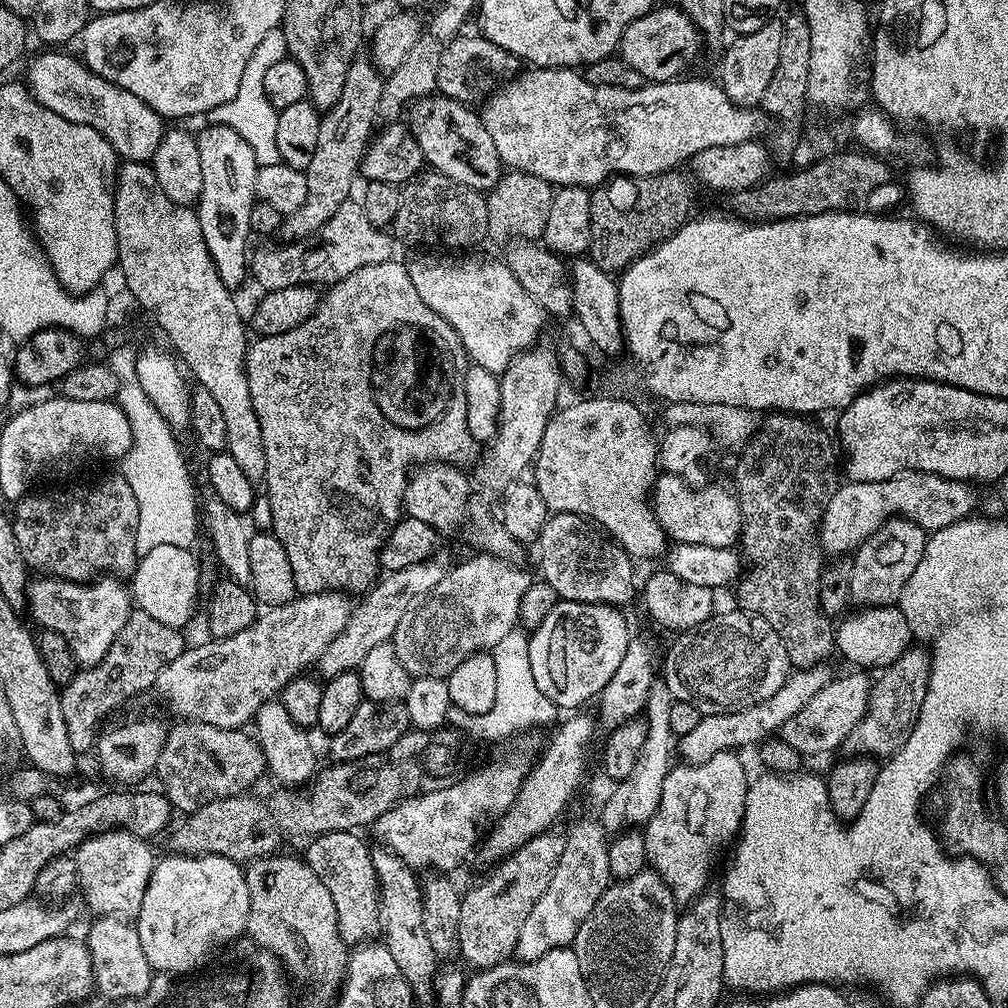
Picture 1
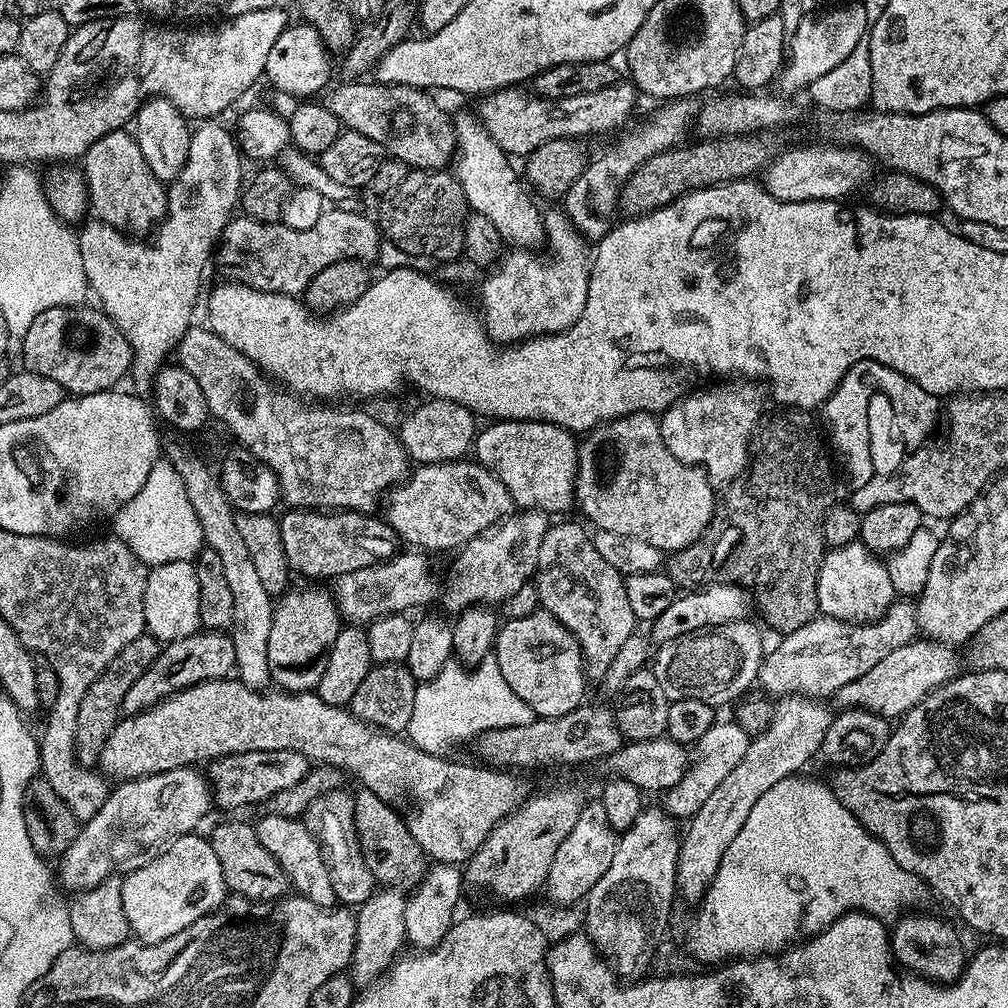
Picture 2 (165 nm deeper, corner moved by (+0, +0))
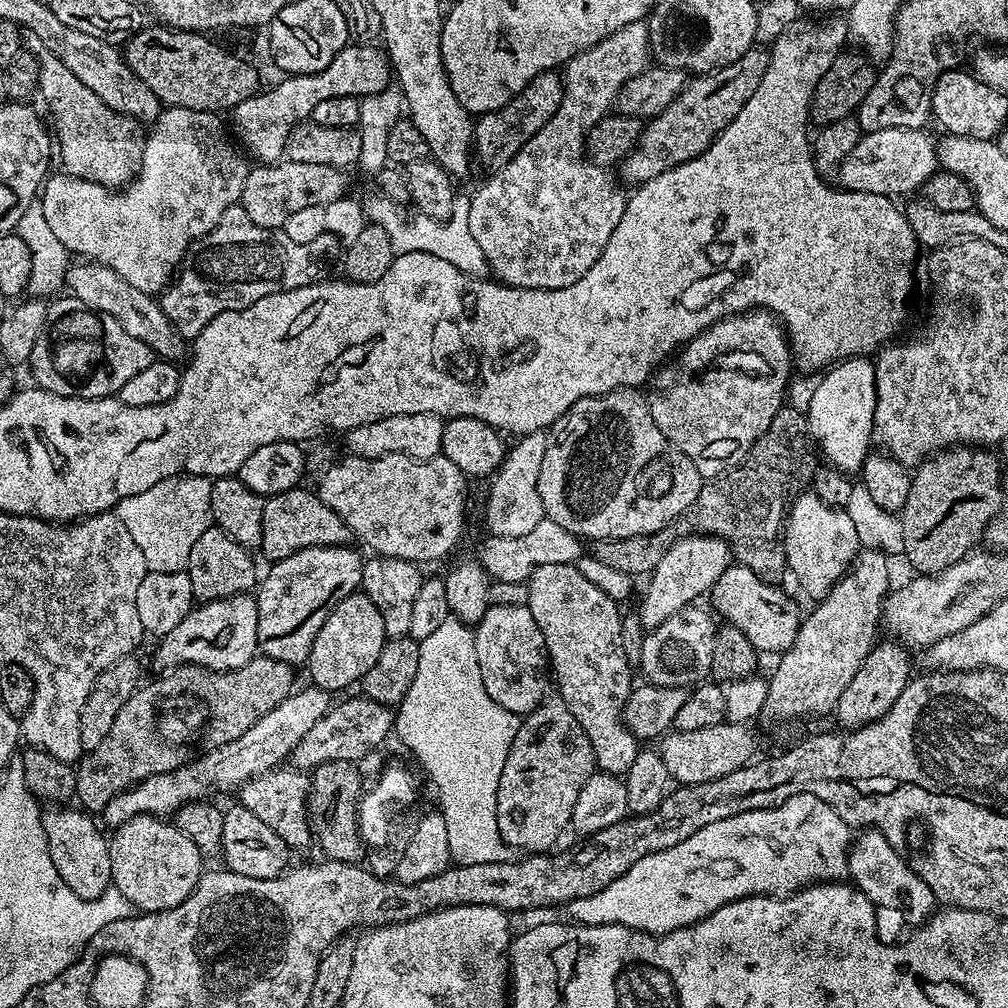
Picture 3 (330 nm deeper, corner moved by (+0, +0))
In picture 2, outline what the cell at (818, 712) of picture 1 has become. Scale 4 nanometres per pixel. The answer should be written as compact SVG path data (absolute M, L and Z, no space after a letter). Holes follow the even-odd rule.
M927 638L911 640L906 646L898 646L898 650L886 654L886 658L882 658L882 662L877 662L873 668L866 670L866 674L862 674L862 678L854 678L854 682L846 682L846 686L842 686L842 690L838 690L835 693L834 700L840 703L839 707L841 709L865 708L871 712L877 712L879 716L889 718L903 717L905 712L909 712L932 689L942 687L953 676L957 675L956 656L952 652L955 651L949 645L939 643L935 640L929 640Z

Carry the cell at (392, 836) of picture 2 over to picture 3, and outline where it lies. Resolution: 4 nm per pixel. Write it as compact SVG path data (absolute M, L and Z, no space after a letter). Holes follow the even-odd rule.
M330 761L319 765L310 776L310 812L314 817L314 836L318 844L320 840L323 855L329 860L356 862L366 852L357 820L362 787L360 788L360 772L356 768L353 761Z

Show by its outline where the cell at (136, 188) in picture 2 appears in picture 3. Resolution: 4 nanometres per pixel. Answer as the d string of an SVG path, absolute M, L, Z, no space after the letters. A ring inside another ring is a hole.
M24 32L22 44L36 57L40 67L38 92L39 95L44 95L44 100L48 103L48 112L52 115L53 125L51 124L51 127L54 129L54 136L58 141L58 160L60 156L60 164L64 167L61 169L86 182L101 184L104 188L113 190L120 190L131 184L140 172L140 159L144 153L142 132L140 136L141 121L110 110L110 106L106 106L106 102L102 102L102 98L98 98L98 94L94 94L94 90L90 90L90 86L82 86L82 82L78 82L77 76L66 66L62 66L62 62L58 58L54 58L54 54L50 54L50 50L46 50L46 46L42 46L42 42L38 42L38 34Z

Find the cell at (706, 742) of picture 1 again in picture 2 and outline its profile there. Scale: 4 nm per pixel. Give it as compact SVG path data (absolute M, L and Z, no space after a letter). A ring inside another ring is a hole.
M900 598L892 603L884 616L867 624L851 624L848 620L835 620L823 614L816 619L806 622L799 630L787 633L784 640L776 649L769 651L760 665L758 684L769 697L781 698L783 696L809 696L813 698L833 697L846 682L854 682L854 678L862 678L866 670L870 670L886 658L886 654L898 650L898 646L906 646L911 640L917 639L918 625L916 623L916 605L911 599Z

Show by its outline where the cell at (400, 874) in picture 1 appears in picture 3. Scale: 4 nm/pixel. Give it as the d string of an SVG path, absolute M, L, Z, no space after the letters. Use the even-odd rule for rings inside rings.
M279 766L255 776L239 789L241 807L257 815L270 830L282 838L285 847L304 848L313 843L314 832L308 809L311 779L307 773L290 766Z

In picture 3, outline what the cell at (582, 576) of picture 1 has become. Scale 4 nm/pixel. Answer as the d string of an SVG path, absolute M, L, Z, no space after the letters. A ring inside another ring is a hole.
M575 564L538 566L538 570L534 570L531 580L527 581L527 586L527 608L530 610L530 614L533 615L538 630L542 632L542 638L545 639L547 657L550 661L550 672L553 677L556 675L556 684L560 687L557 688L558 694L562 698L562 702L566 702L566 706L570 706L570 714L574 714L574 718L578 718L578 726L582 726L582 730L586 730L586 734L594 746L594 758L596 759L597 769L602 772L608 772L611 776L623 777L630 770L630 766L634 766L634 758L638 758L642 744L641 741L637 740L635 734L624 724L624 707L634 687L634 679L632 680L634 668L628 664L626 651L622 648L622 612L616 609L619 608L617 601L612 600L606 594L602 594L602 590L598 590L598 586L594 586L594 582L589 582L586 578L582 578L582 574L576 568Z

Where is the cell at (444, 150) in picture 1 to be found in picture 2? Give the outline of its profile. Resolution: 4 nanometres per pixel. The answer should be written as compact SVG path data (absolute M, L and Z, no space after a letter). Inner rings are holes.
M350 80L344 83L348 84L340 84L336 88L331 87L321 97L320 103L339 118L345 129L366 135L393 159L402 161L410 168L442 170L451 163L455 153L455 125L451 117L436 105L429 91L405 84L380 84L375 80L370 80L369 83L366 83L366 80Z

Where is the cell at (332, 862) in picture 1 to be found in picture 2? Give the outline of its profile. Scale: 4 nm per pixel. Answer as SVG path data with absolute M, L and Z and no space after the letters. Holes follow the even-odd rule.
M275 814L267 815L260 821L255 821L258 842L262 842L262 846L266 846L270 854L274 854L278 866L282 866L282 870L288 875L289 885L299 895L323 908L333 907L337 903L337 898L334 894L333 883L330 882L330 873L320 850L320 844L305 827L303 819Z

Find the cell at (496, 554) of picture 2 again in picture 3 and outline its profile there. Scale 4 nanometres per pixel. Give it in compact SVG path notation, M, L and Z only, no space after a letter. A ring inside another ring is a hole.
M547 431L531 432L519 437L515 441L516 445L509 447L504 456L504 461L496 469L491 477L492 485L488 488L488 501L484 504L484 520L488 523L487 531L493 536L502 538L518 538L522 534L527 534L529 530L534 530L538 522L546 519L542 498L538 494L538 474L542 471L542 458L546 455L546 442L548 441Z

